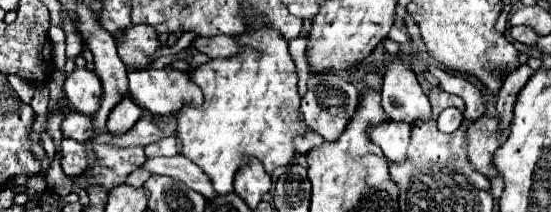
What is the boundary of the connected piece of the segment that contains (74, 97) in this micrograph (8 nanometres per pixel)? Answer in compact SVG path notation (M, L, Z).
M74 68L74 72L66 78L64 92L76 112L96 114L100 108L100 78L88 68Z

